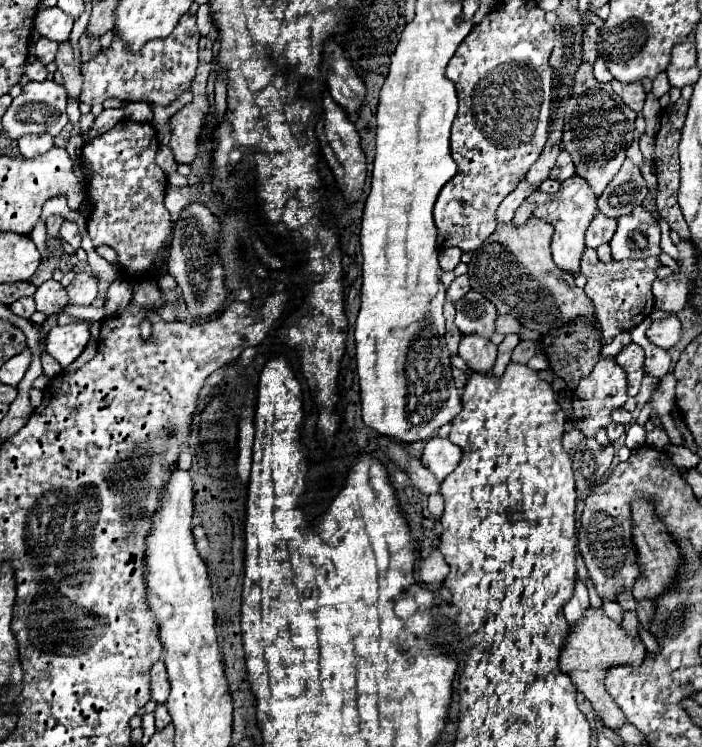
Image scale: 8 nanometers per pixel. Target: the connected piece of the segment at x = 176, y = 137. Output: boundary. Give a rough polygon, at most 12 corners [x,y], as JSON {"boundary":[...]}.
{"boundary":[[193,96],[171,118],[171,150],[193,164],[211,114],[207,96]]}

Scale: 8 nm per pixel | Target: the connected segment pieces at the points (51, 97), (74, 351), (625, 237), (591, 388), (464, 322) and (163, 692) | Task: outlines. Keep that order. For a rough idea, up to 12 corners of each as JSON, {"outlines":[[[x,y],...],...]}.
{"outlines":[[[51,78],[27,82],[3,116],[11,140],[57,136],[67,92]],[[89,322],[49,330],[47,352],[65,368],[85,350]],[[643,206],[621,216],[613,260],[661,254],[659,222]],[[601,358],[573,394],[571,426],[595,438],[627,400],[625,370]],[[475,290],[455,302],[463,334],[489,338],[497,310]],[[163,660],[151,668],[151,700],[165,704],[169,682]]]}

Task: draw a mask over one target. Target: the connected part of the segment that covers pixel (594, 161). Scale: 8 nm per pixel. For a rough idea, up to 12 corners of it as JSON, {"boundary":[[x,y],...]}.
{"boundary":[[583,60],[563,144],[597,196],[625,160],[637,114]]}

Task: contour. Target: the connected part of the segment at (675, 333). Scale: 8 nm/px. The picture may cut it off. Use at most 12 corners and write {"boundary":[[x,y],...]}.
{"boundary":[[677,316],[655,320],[647,328],[647,338],[669,350],[681,338]]}

